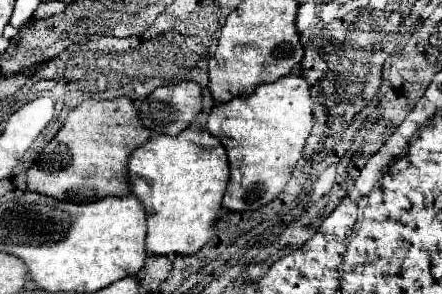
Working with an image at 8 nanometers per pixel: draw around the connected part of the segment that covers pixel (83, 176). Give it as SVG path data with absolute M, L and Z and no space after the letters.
M131 99L83 101L67 115L59 133L41 151L45 157L39 157L29 167L27 189L69 203L91 203L111 195L129 195L127 159L147 139L149 131L139 123Z

